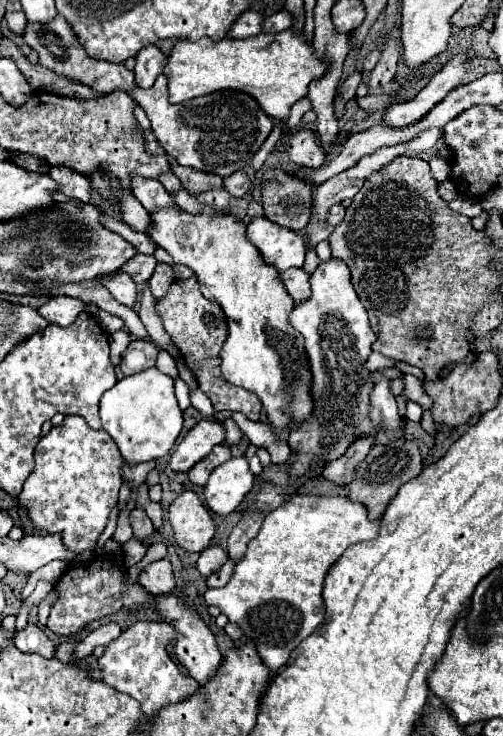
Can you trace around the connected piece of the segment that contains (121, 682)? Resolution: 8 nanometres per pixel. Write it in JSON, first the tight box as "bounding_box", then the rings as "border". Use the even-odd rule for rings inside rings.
{"bounding_box":[98,621,200,717],"border":[[[138,621],[122,631],[120,637],[110,641],[102,657],[98,657],[102,681],[116,691],[138,699],[140,711],[146,717],[154,717],[166,705],[186,701],[186,697],[192,697],[200,687],[192,677],[186,677],[168,655],[166,647],[174,635],[174,627],[166,621]]]}

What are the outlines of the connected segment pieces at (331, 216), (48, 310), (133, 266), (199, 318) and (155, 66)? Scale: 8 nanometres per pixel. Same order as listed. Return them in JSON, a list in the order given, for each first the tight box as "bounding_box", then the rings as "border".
[{"bounding_box":[326,205,344,227],"border":[[[334,205],[330,211],[328,211],[328,217],[326,217],[326,223],[330,223],[330,227],[336,227],[340,225],[344,219],[344,205]]]},{"bounding_box":[38,295,84,327],"border":[[[54,295],[50,297],[40,309],[38,313],[48,321],[48,323],[54,323],[54,325],[62,325],[62,327],[68,327],[70,323],[74,323],[76,315],[82,311],[84,303],[80,299],[74,299],[74,297],[68,297],[68,295]]]},{"bounding_box":[96,255,156,283],"border":[[[136,255],[126,265],[122,265],[118,271],[100,275],[96,283],[104,283],[106,279],[112,279],[114,275],[120,275],[120,273],[128,273],[134,283],[148,283],[148,279],[154,275],[154,267],[156,267],[156,259],[152,255]]]},{"bounding_box":[156,277,262,421],"border":[[[190,277],[186,281],[174,281],[170,285],[170,291],[166,293],[166,297],[156,301],[156,313],[160,315],[166,333],[172,337],[172,341],[180,349],[188,367],[198,377],[200,389],[208,395],[214,409],[216,411],[224,411],[224,409],[240,411],[250,421],[258,421],[260,407],[262,407],[260,399],[254,393],[228,383],[220,373],[220,355],[218,353],[220,353],[220,347],[226,339],[226,329],[228,329],[226,317],[224,317],[218,303],[204,299],[204,295],[200,293],[198,281],[194,277]]]},{"bounding_box":[136,45,166,89],"border":[[[146,45],[142,51],[136,55],[136,85],[142,89],[150,89],[156,81],[156,77],[164,71],[166,67],[166,53],[162,53],[156,45]]]}]

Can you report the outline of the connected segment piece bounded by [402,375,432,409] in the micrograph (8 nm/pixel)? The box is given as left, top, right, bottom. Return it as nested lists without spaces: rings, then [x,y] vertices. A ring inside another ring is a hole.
[[[402,375],[402,381],[404,381],[404,397],[422,405],[424,409],[430,409],[432,399],[426,393],[422,393],[422,381],[412,375]]]

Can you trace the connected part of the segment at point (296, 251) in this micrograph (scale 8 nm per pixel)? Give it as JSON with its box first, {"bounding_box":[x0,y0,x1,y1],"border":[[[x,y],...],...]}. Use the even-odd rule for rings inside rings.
{"bounding_box":[246,217,306,271],"border":[[[256,217],[246,225],[246,237],[254,241],[264,263],[276,271],[302,267],[306,247],[298,233],[278,227],[266,217]]]}

